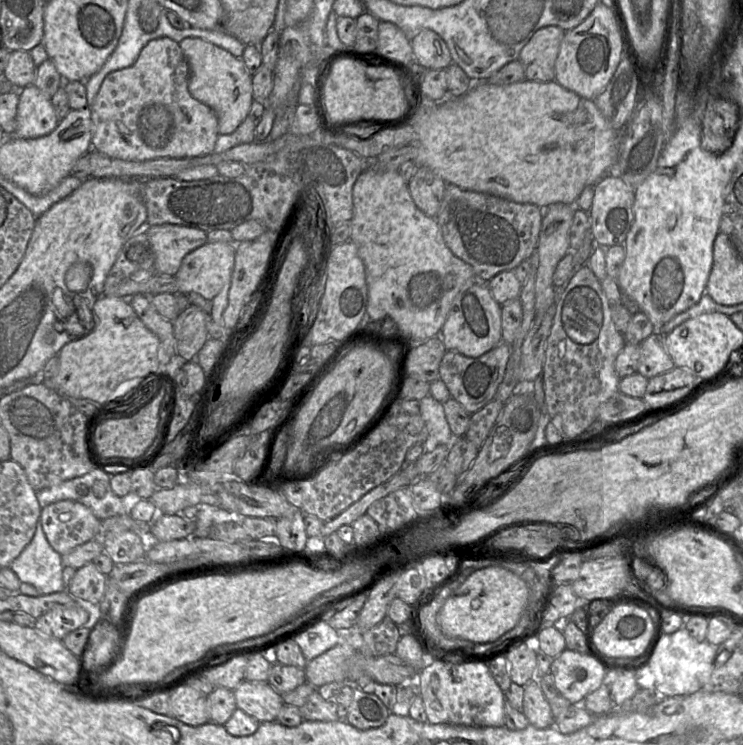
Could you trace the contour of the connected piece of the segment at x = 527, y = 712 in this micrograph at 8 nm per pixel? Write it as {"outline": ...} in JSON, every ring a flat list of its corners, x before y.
{"outline":[[537,679,524,686,522,712,529,724,538,729,554,726,554,718,549,701,546,699]]}

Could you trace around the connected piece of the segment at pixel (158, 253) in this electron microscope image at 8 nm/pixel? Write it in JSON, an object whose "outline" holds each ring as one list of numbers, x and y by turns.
{"outline":[[147,225,145,228,155,257,156,274,174,276,183,258,206,244,207,232,182,225]]}

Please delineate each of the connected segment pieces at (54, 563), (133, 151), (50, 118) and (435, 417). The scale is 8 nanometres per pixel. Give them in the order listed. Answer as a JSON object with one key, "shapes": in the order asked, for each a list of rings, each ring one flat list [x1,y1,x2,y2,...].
{"shapes":[[[40,520,31,542,9,567,21,583,31,584,41,595,65,591,62,556,49,544]],[[170,38,150,40,133,65,109,73,91,105,91,149,110,158,148,161,160,158,190,158,214,152,218,132,216,113,193,98,188,90,189,66,177,42]],[[28,85,19,90,19,103,16,114,16,128,13,135,8,137,17,137,21,139,33,139,50,134,58,125,59,121,51,104,50,98,45,96,35,85]],[[430,394,420,400,420,415,425,422,428,438,422,444,424,451,433,450,438,445,451,445,455,436,446,420,443,404]]]}

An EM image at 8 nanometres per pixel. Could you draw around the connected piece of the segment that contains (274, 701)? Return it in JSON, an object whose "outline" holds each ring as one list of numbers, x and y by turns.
{"outline":[[244,680,233,692,237,708,260,723,276,721,284,705,281,695,267,681]]}

